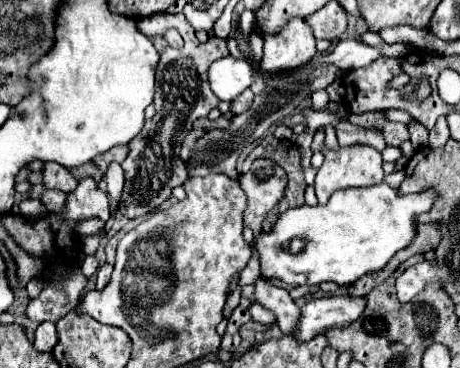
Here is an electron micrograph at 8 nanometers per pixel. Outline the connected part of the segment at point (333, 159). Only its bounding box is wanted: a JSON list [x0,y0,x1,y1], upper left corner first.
[315,145,383,205]

